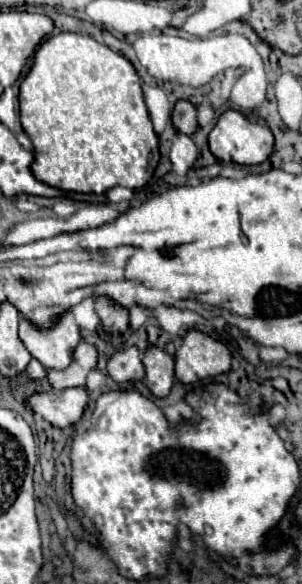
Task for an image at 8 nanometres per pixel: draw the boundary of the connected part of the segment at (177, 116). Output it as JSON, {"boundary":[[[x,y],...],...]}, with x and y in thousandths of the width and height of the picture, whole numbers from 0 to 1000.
{"boundary":[[[589,171],[570,192],[570,209],[583,216],[583,223],[609,226],[609,229],[642,229],[642,223],[656,219],[656,205],[649,205],[649,182],[629,178],[623,171]]]}

